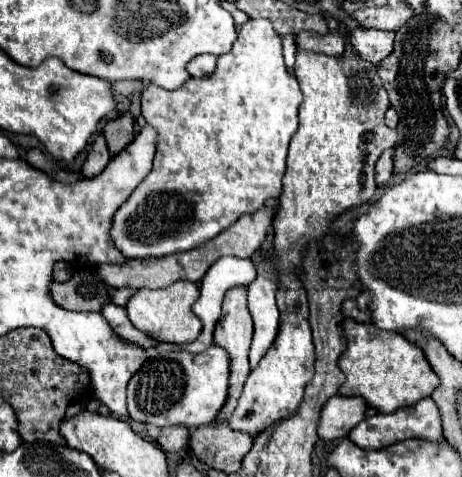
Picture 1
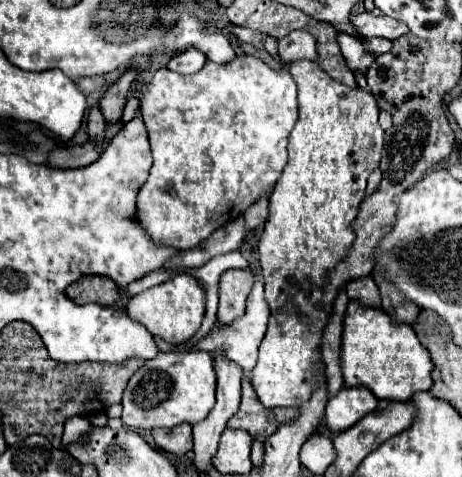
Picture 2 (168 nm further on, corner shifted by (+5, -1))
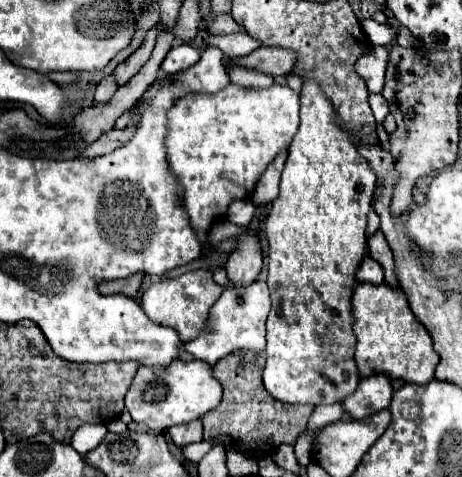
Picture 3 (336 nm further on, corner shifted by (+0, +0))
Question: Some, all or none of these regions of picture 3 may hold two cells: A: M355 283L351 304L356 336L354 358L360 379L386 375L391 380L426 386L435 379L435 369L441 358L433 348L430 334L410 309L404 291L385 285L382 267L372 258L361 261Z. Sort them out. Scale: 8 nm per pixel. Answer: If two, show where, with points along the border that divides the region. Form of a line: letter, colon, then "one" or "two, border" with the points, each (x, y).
A: two, border (384, 283), (374, 285), (372, 283), (358, 282), (356, 284)

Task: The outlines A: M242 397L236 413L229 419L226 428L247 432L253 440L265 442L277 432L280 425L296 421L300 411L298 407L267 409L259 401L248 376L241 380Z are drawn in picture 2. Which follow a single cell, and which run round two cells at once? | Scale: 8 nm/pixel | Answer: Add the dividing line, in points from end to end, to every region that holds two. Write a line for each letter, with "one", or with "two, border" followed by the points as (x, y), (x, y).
A: one

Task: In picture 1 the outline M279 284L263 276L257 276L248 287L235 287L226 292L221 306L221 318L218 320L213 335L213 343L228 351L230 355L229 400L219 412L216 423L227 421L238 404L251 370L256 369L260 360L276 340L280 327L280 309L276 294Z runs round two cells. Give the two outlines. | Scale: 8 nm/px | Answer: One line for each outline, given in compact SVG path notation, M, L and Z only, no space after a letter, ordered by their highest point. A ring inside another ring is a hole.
M257 276L247 287L247 305L253 320L253 340L249 351L251 370L256 369L278 335L281 316L276 298L278 287L278 283L263 276Z
M235 287L226 292L221 306L221 318L218 320L213 335L213 343L228 351L230 355L230 378L229 378L229 400L219 412L219 419L216 423L227 421L238 404L238 399L244 388L251 369L249 366L249 351L253 340L253 320L247 305L247 287Z

